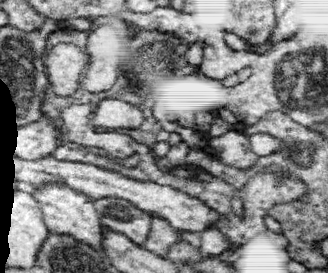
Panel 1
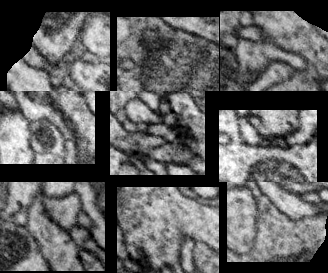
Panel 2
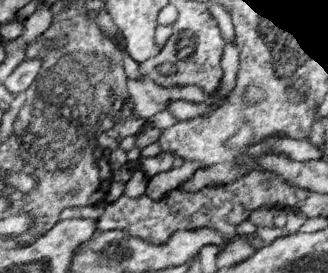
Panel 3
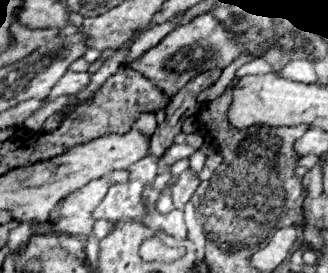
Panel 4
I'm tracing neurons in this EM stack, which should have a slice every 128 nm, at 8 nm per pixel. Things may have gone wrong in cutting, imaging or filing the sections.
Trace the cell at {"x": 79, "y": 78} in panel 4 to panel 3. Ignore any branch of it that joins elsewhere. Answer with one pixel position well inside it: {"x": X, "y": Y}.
{"x": 234, "y": 252}

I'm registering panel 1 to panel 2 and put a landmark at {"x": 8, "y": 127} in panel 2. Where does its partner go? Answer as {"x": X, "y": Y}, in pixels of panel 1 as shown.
{"x": 77, "y": 224}

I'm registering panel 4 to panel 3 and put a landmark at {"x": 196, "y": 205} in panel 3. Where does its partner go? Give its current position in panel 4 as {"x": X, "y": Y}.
{"x": 99, "y": 130}

